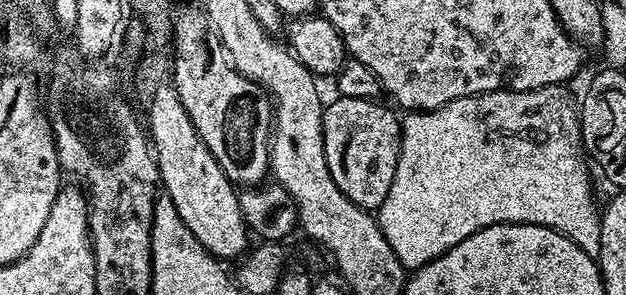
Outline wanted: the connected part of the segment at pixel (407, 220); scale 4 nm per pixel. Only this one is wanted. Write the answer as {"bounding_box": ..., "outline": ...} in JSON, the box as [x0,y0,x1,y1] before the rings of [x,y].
{"bounding_box":[377,85,601,271],"outline":[[[547,85],[543,89],[530,89],[524,93],[510,91],[479,93],[475,97],[458,97],[456,101],[451,101],[440,109],[411,111],[406,114],[407,118],[405,116],[402,118],[397,171],[393,175],[393,187],[389,187],[389,195],[385,195],[385,203],[381,203],[377,211],[377,220],[379,230],[385,235],[389,247],[393,247],[404,270],[414,271],[421,268],[425,263],[437,259],[445,251],[457,247],[461,239],[469,239],[469,235],[485,227],[509,223],[549,227],[565,235],[573,243],[577,243],[577,247],[581,247],[581,251],[585,251],[590,257],[598,258],[601,247],[601,227],[599,226],[601,213],[597,205],[595,209],[595,197],[591,194],[591,177],[587,174],[589,161],[585,156],[579,132],[579,111],[576,102],[571,102],[571,97],[565,90],[563,85]]]}

